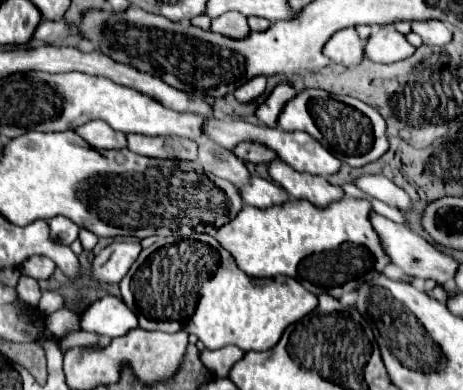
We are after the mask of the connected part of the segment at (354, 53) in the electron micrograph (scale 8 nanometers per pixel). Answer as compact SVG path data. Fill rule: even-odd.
M345 28L341 32L335 32L329 38L329 42L323 48L323 54L329 60L333 60L335 64L351 68L351 66L361 64L361 60L365 58L363 56L363 44L365 42L359 38L355 28Z

